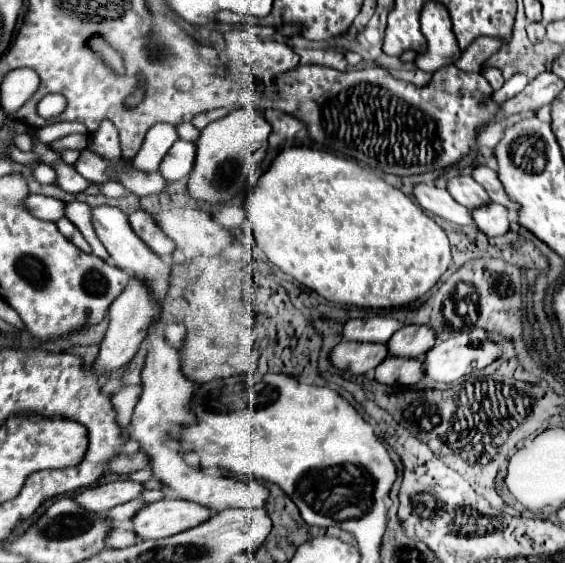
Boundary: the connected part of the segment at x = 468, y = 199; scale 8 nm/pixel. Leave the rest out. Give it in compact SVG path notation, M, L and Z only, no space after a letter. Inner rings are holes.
M458 175L458 177L450 179L448 193L452 193L452 197L468 209L484 207L490 203L490 195L470 175Z

